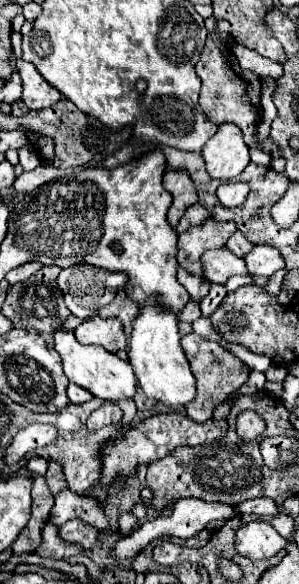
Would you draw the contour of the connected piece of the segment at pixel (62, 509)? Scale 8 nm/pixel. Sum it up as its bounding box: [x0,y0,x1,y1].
[49,490,109,534]

